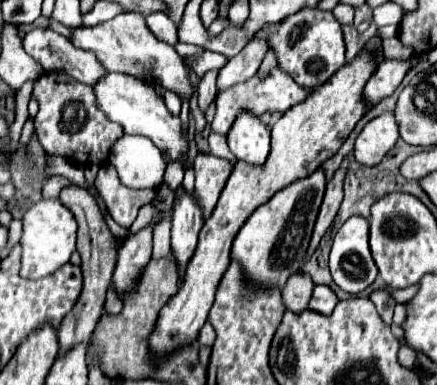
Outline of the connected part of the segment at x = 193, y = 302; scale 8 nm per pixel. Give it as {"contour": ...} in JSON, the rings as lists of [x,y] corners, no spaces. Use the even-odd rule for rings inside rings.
{"contour":[[[360,53],[354,61],[346,63],[334,77],[324,85],[312,89],[312,93],[296,107],[290,107],[274,125],[272,125],[272,151],[262,167],[250,167],[248,163],[238,161],[232,169],[232,175],[218,199],[218,205],[210,219],[204,223],[198,239],[194,257],[188,263],[180,291],[170,299],[170,303],[160,311],[154,333],[150,335],[150,349],[154,355],[164,357],[180,345],[196,343],[196,337],[206,323],[208,311],[214,303],[216,287],[230,265],[230,249],[236,233],[254,213],[256,207],[270,201],[270,197],[294,183],[296,179],[308,177],[314,173],[326,159],[338,153],[346,137],[352,133],[354,125],[368,111],[364,99],[364,87],[370,75],[376,71],[376,61],[372,53]]]}

